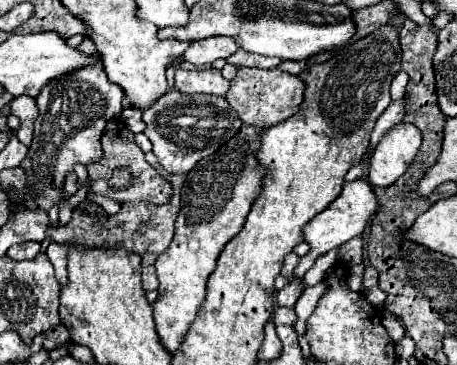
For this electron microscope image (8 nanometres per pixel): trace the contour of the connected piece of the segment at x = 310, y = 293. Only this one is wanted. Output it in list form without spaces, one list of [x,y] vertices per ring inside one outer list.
[[[322,280],[320,284],[316,284],[316,286],[312,286],[312,288],[306,288],[304,294],[298,298],[298,302],[296,302],[296,306],[294,306],[294,308],[296,308],[296,314],[298,314],[298,324],[296,324],[298,336],[304,334],[304,330],[306,330],[306,320],[310,318],[310,314],[314,312],[318,300],[324,296],[326,290],[328,290],[328,282]]]

